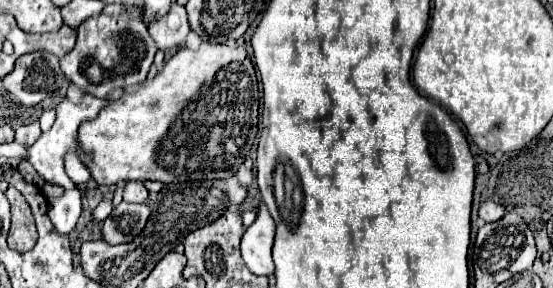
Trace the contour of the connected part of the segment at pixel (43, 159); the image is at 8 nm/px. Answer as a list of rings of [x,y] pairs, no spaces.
[[[88,95],[88,97],[84,99],[84,103],[80,103],[80,105],[76,105],[76,103],[68,101],[68,99],[62,99],[62,101],[60,101],[60,105],[56,107],[56,111],[58,111],[56,123],[52,125],[50,131],[46,131],[46,133],[40,135],[40,139],[28,149],[28,157],[26,157],[26,161],[32,163],[32,167],[36,169],[36,173],[38,173],[46,183],[58,185],[58,187],[62,187],[62,189],[72,189],[72,187],[76,187],[76,185],[70,181],[70,177],[66,175],[66,171],[64,171],[64,153],[68,153],[68,151],[78,153],[76,135],[78,135],[80,123],[84,123],[84,121],[88,121],[88,119],[94,119],[94,115],[98,115],[98,111],[100,111],[104,105],[108,105],[104,99],[96,99],[96,97],[90,97],[90,95]]]

